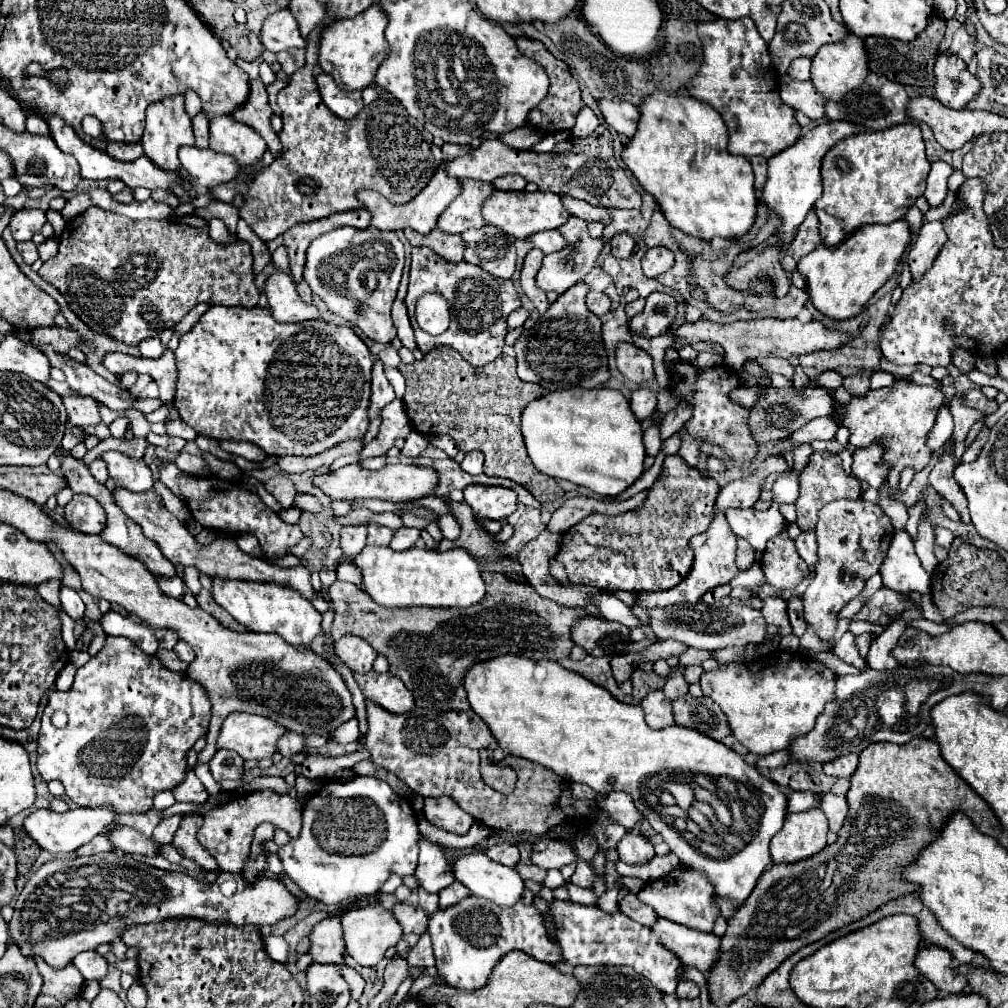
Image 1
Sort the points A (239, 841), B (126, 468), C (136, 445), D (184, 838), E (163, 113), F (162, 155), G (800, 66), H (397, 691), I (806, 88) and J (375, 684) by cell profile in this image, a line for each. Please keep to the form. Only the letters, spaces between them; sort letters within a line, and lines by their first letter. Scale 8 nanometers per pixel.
A
B
C
D
E F
G
H J
I

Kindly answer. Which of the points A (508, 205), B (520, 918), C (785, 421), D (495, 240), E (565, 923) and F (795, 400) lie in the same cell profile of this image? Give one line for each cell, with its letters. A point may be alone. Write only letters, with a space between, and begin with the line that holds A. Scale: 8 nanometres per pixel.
A
B
C F
D
E

